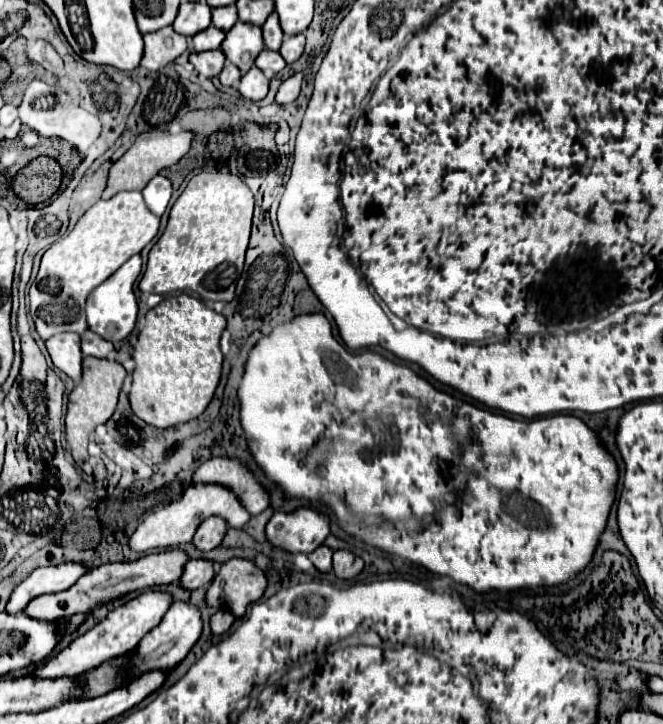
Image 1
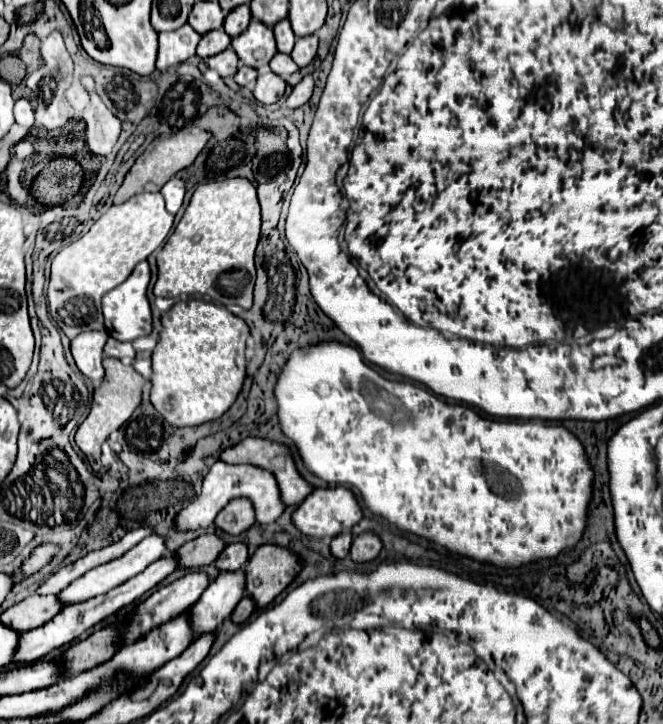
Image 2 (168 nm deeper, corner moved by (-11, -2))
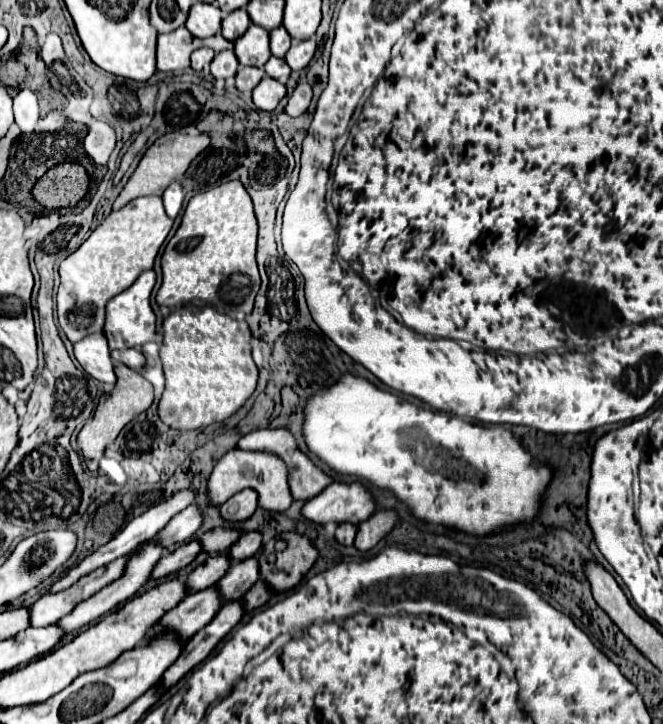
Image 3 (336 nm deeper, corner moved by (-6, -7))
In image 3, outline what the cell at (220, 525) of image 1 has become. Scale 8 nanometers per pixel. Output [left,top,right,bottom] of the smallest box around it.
[220,488,258,522]

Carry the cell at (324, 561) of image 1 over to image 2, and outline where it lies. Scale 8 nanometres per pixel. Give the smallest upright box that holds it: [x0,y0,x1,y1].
[331,533,353,559]

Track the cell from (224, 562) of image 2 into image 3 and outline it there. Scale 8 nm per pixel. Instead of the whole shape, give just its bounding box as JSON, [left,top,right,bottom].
[228,530,262,562]

